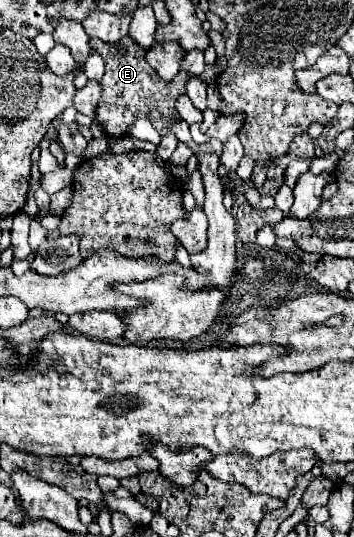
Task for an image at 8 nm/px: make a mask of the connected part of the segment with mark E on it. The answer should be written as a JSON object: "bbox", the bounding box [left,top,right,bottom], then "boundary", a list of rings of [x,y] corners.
{"bbox":[93,37,189,139],"boundary":[[[131,37],[121,39],[119,43],[103,43],[103,41],[95,41],[93,47],[101,53],[101,57],[105,59],[105,75],[101,77],[101,89],[103,95],[99,99],[97,105],[97,115],[95,121],[103,127],[107,137],[113,139],[121,139],[129,135],[129,125],[135,119],[149,119],[151,125],[161,133],[167,135],[169,133],[169,125],[171,121],[177,121],[177,111],[175,111],[175,101],[181,93],[185,93],[185,85],[189,81],[185,71],[179,71],[179,75],[167,83],[163,81],[157,71],[153,67],[149,67],[149,63],[145,61],[145,49],[139,47]]]}

